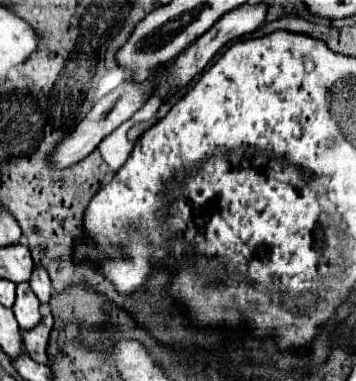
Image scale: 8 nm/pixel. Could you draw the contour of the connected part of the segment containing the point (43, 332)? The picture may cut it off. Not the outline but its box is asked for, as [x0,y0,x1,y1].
[22,315,54,365]

